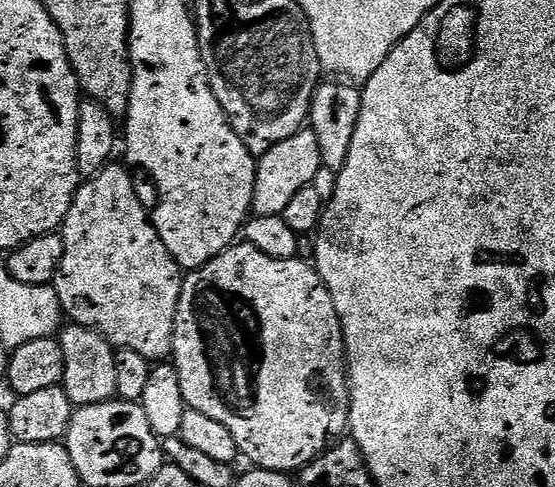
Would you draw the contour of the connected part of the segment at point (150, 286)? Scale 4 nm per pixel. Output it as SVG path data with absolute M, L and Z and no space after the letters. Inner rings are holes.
M117 163L106 164L77 190L63 225L65 253L55 281L57 297L62 313L68 319L70 316L74 325L99 333L114 349L133 350L135 354L143 354L143 358L150 362L158 362L173 354L173 331L183 291L183 270L175 258L171 258L167 246L163 246L163 238L159 238L155 230L150 209L145 209L133 185L134 173L124 163Z

